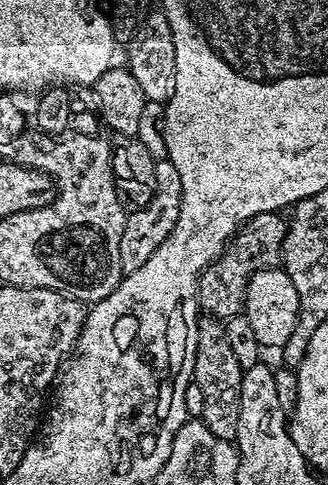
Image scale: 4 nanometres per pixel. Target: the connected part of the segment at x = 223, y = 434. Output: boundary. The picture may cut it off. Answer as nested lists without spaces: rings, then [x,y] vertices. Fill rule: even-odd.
[[[202,316],[197,322],[197,350],[191,381],[203,391],[203,415],[199,420],[208,427],[211,435],[219,435],[219,439],[224,441],[237,440],[242,372],[239,359],[235,359],[231,343],[227,340],[225,321]]]

